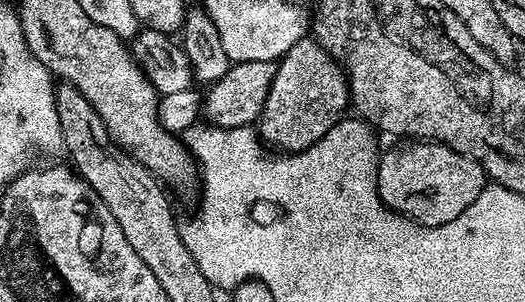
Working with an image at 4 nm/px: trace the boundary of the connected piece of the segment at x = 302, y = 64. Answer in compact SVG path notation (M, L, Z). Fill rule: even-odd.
M306 37L291 45L291 49L277 63L277 72L270 81L270 91L259 118L259 134L270 148L277 147L273 149L278 152L305 151L323 138L350 107L345 68L332 59L316 39Z

